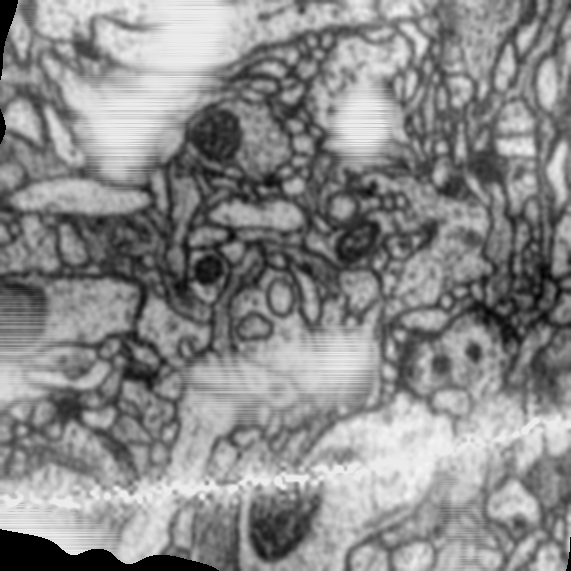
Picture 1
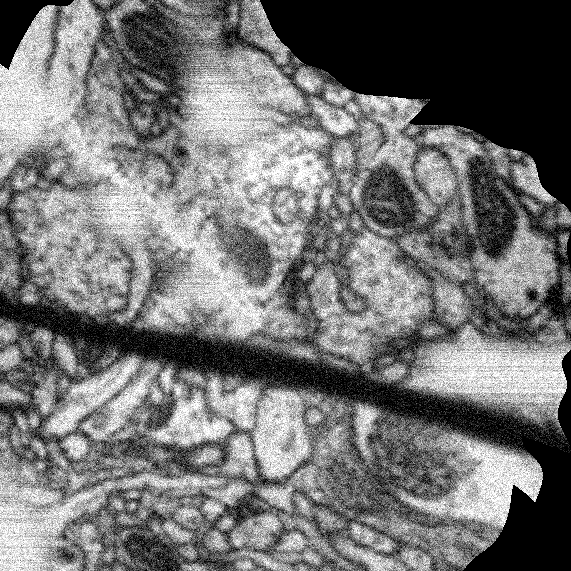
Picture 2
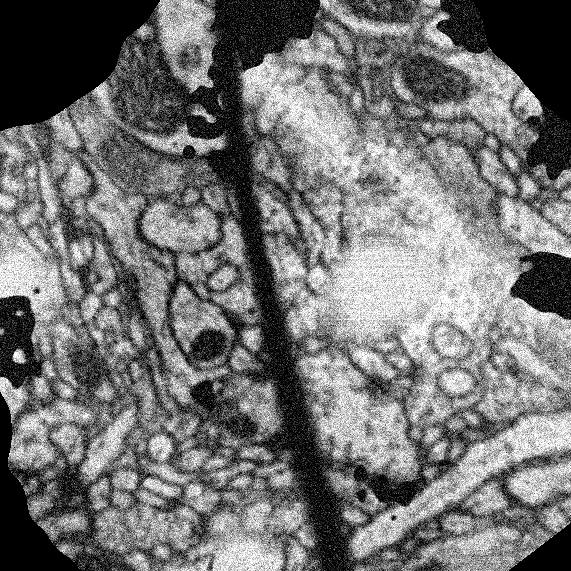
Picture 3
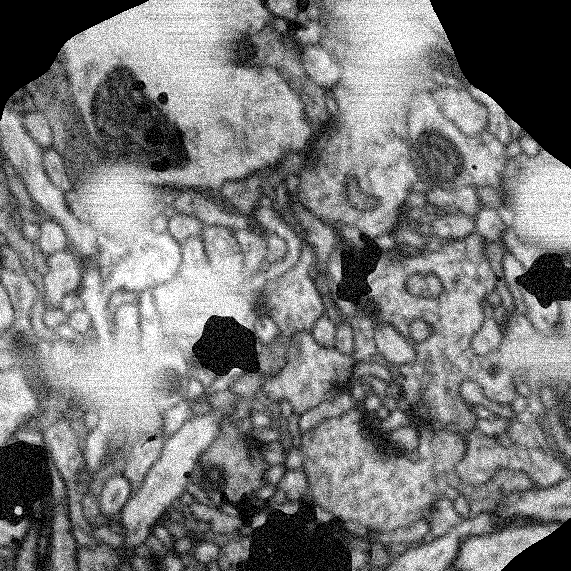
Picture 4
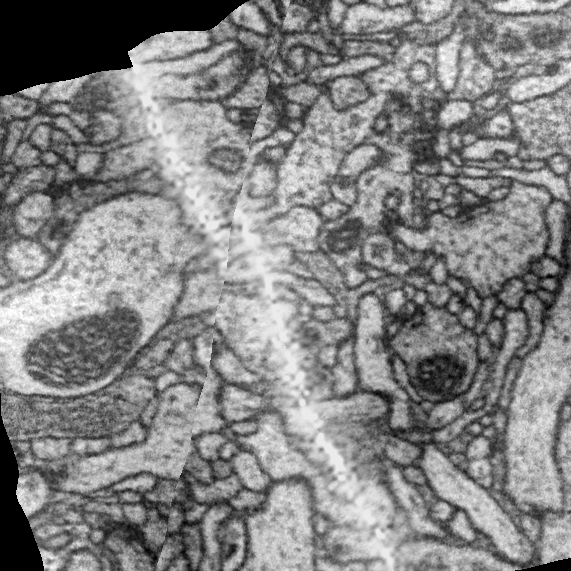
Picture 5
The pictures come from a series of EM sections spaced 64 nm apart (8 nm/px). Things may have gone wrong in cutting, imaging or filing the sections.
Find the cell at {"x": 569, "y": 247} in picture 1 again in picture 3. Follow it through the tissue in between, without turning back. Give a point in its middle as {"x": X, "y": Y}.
{"x": 518, "y": 220}

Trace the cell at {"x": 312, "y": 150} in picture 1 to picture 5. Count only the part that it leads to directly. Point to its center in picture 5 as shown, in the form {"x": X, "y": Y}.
{"x": 438, "y": 295}

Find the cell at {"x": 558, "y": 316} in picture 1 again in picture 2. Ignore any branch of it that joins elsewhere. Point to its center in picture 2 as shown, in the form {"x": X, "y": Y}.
{"x": 333, "y": 119}

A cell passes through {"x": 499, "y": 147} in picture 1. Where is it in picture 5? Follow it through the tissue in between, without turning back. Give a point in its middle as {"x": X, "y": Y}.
{"x": 447, "y": 72}

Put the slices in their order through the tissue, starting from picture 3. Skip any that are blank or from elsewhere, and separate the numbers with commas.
3, 2, 4, 5, 1

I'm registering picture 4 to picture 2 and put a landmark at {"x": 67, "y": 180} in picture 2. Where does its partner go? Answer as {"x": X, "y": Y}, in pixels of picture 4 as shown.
{"x": 426, "y": 484}

